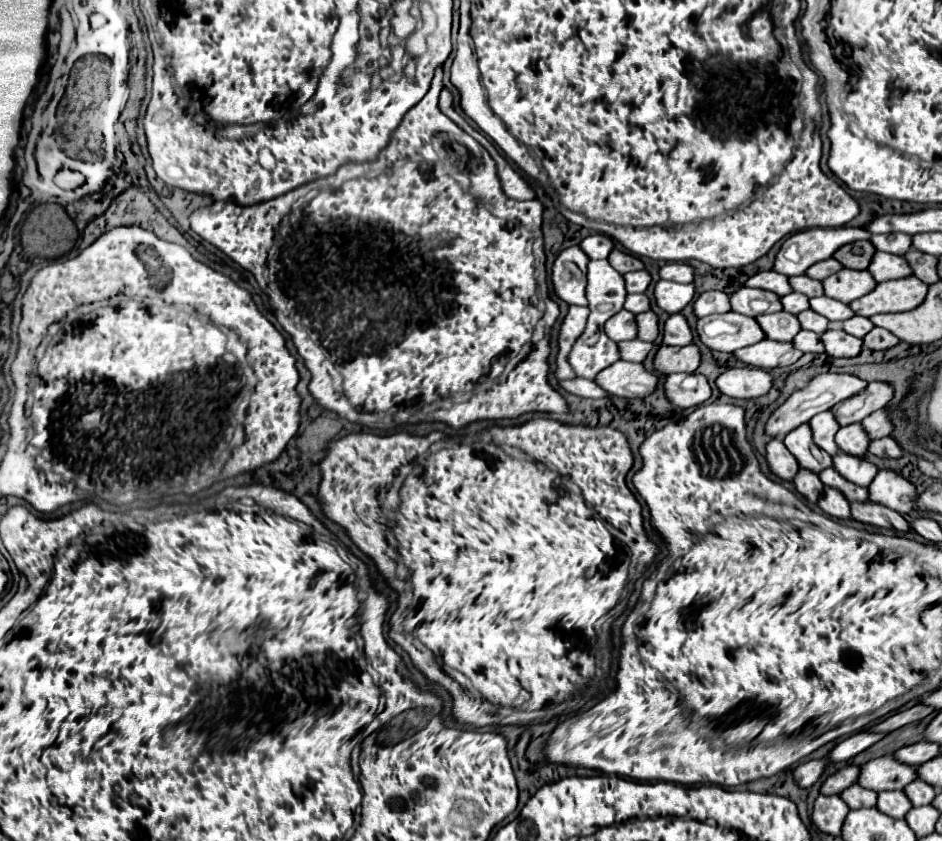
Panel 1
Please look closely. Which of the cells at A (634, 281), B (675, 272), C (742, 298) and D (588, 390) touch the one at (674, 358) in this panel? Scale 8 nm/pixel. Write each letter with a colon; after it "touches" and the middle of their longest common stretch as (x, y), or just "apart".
A: apart
B: apart
C: apart
D: apart

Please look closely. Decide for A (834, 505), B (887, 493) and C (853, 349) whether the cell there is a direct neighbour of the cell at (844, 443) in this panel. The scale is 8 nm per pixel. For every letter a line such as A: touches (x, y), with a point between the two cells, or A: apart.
A: apart
B: apart
C: apart

